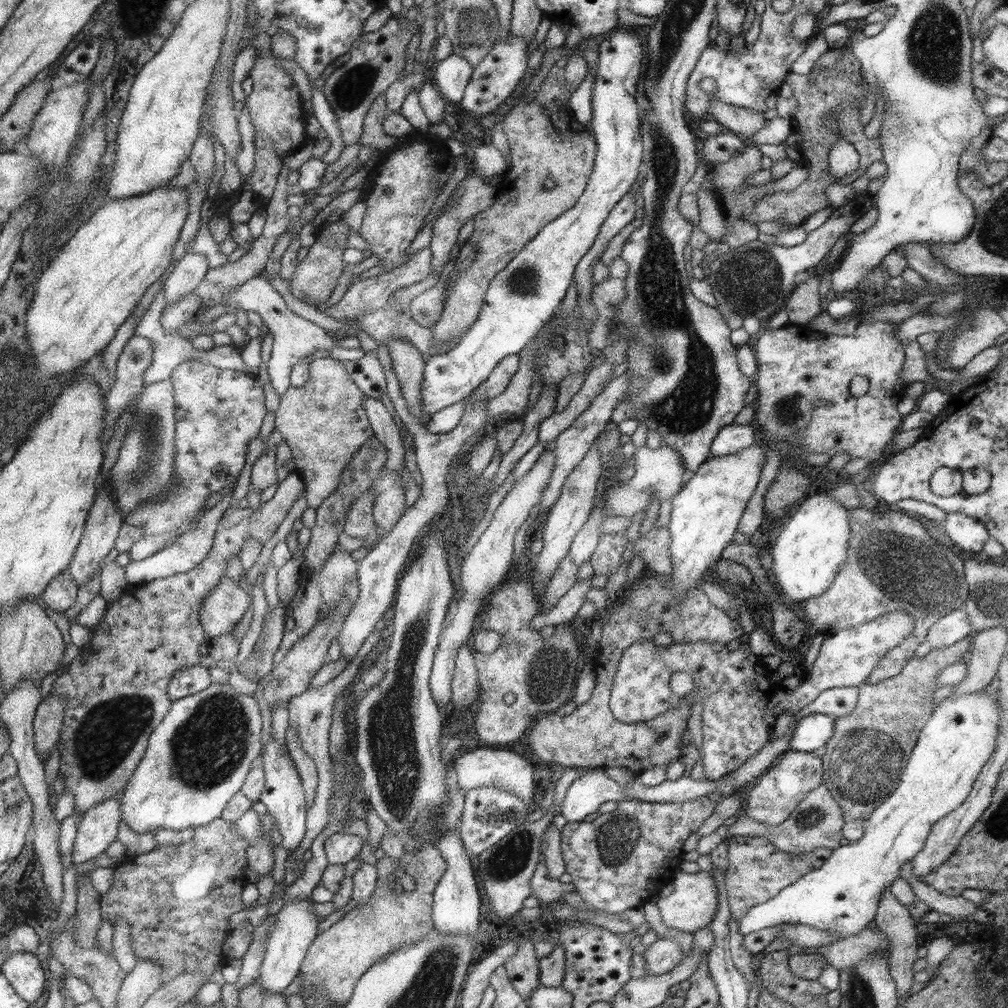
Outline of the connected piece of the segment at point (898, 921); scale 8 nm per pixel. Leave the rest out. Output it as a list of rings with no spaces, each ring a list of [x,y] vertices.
[[[887,886],[887,888],[881,892],[881,898],[879,898],[878,908],[873,921],[874,926],[879,928],[879,930],[887,936],[887,944],[889,944],[889,974],[895,982],[898,998],[901,998],[901,996],[909,996],[907,990],[909,990],[911,984],[914,983],[914,971],[911,970],[911,968],[917,960],[916,951],[918,949],[917,938],[915,937],[915,924],[908,914],[907,908],[902,905],[903,904],[893,898],[890,887]]]

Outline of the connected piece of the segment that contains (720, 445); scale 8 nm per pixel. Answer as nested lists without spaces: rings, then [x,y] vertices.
[[[732,423],[719,428],[719,432],[713,436],[710,453],[714,456],[727,456],[727,453],[739,452],[751,446],[753,440],[755,440],[755,432],[751,426]]]

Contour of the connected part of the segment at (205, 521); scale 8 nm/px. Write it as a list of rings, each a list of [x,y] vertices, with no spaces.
[[[233,489],[229,490],[219,502],[215,502],[215,505],[209,508],[209,510],[206,510],[205,513],[199,517],[195,529],[191,529],[191,531],[179,535],[179,537],[176,538],[176,541],[173,542],[173,545],[151,554],[151,556],[147,556],[147,558],[131,561],[127,566],[124,566],[124,576],[128,585],[136,586],[147,583],[150,580],[167,578],[177,573],[183,574],[183,572],[190,571],[193,567],[197,566],[211,549],[213,535],[217,530],[217,523],[219,523],[223,511],[227,510],[229,505],[235,503],[232,495]]]

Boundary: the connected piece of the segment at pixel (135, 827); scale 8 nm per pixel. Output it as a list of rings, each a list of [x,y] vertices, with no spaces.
[[[228,682],[211,683],[203,690],[172,700],[162,721],[147,737],[145,753],[120,795],[120,823],[136,834],[170,829],[180,832],[220,817],[225,804],[246,778],[262,748],[262,715],[256,700],[240,694]]]

